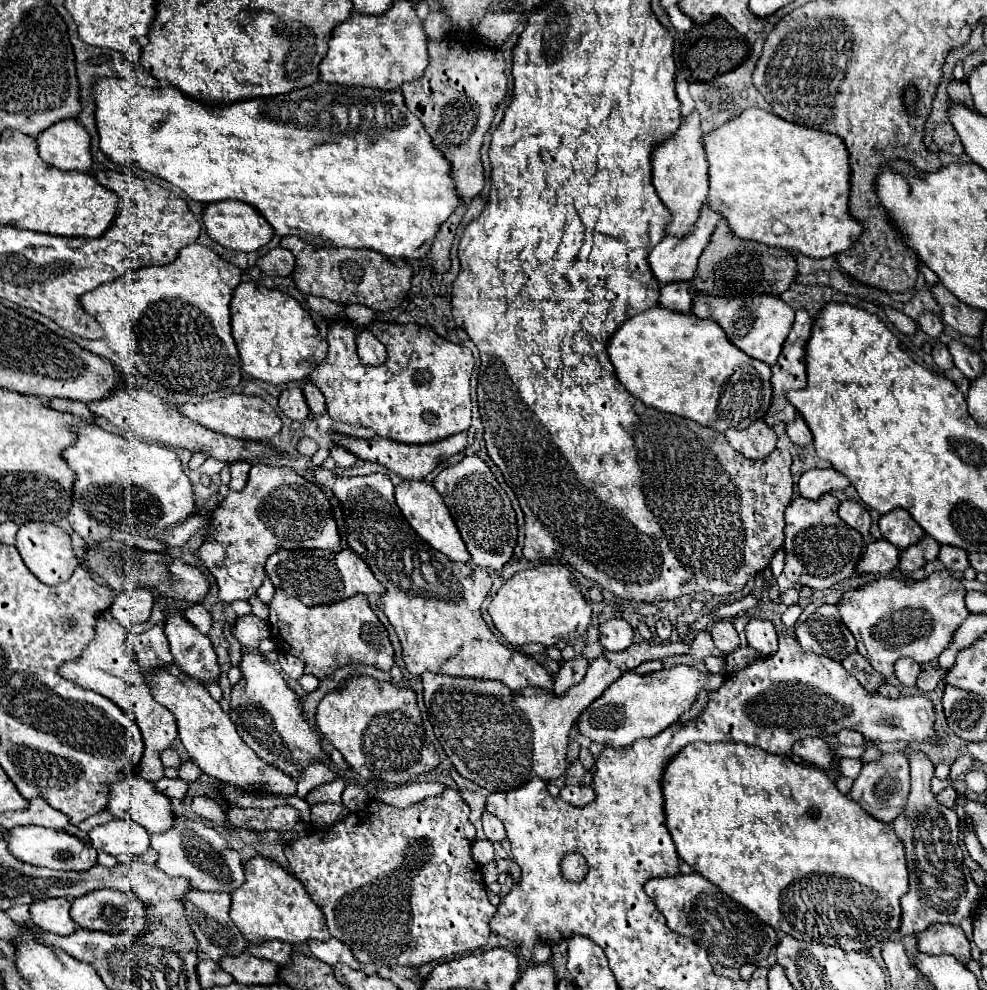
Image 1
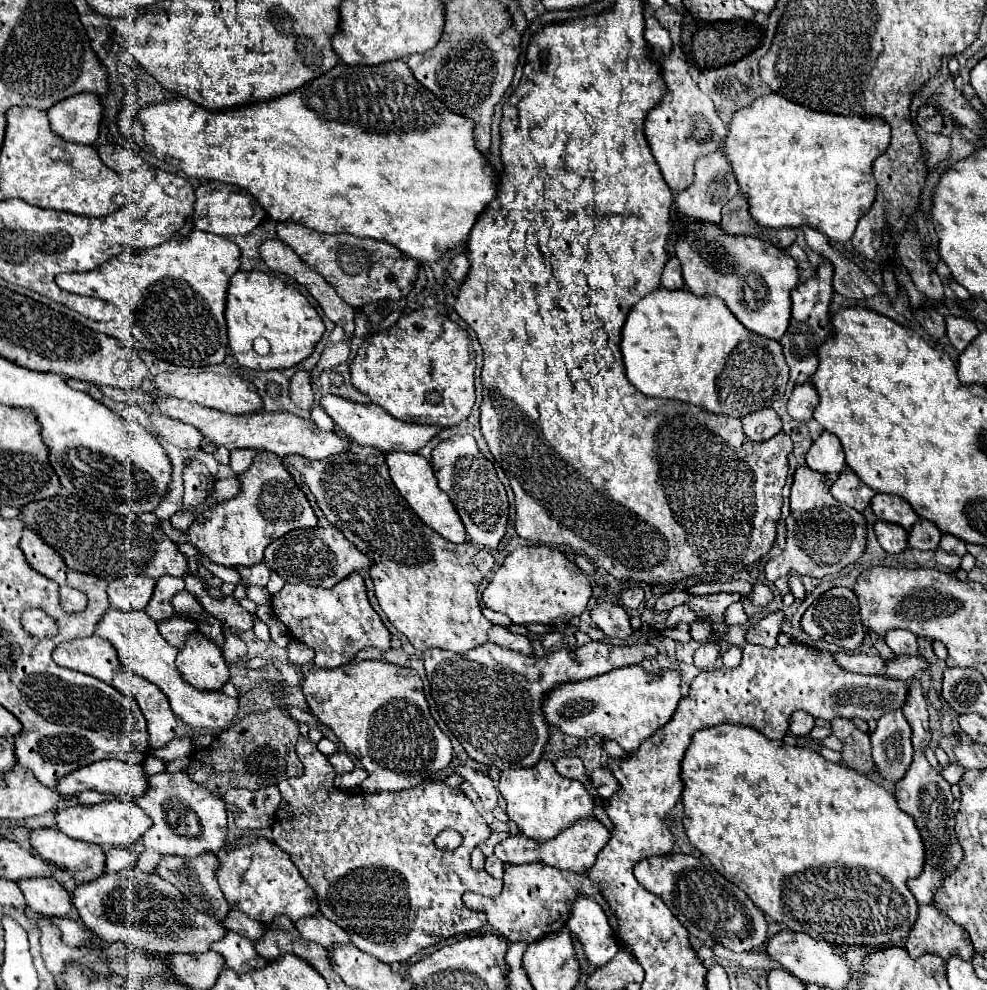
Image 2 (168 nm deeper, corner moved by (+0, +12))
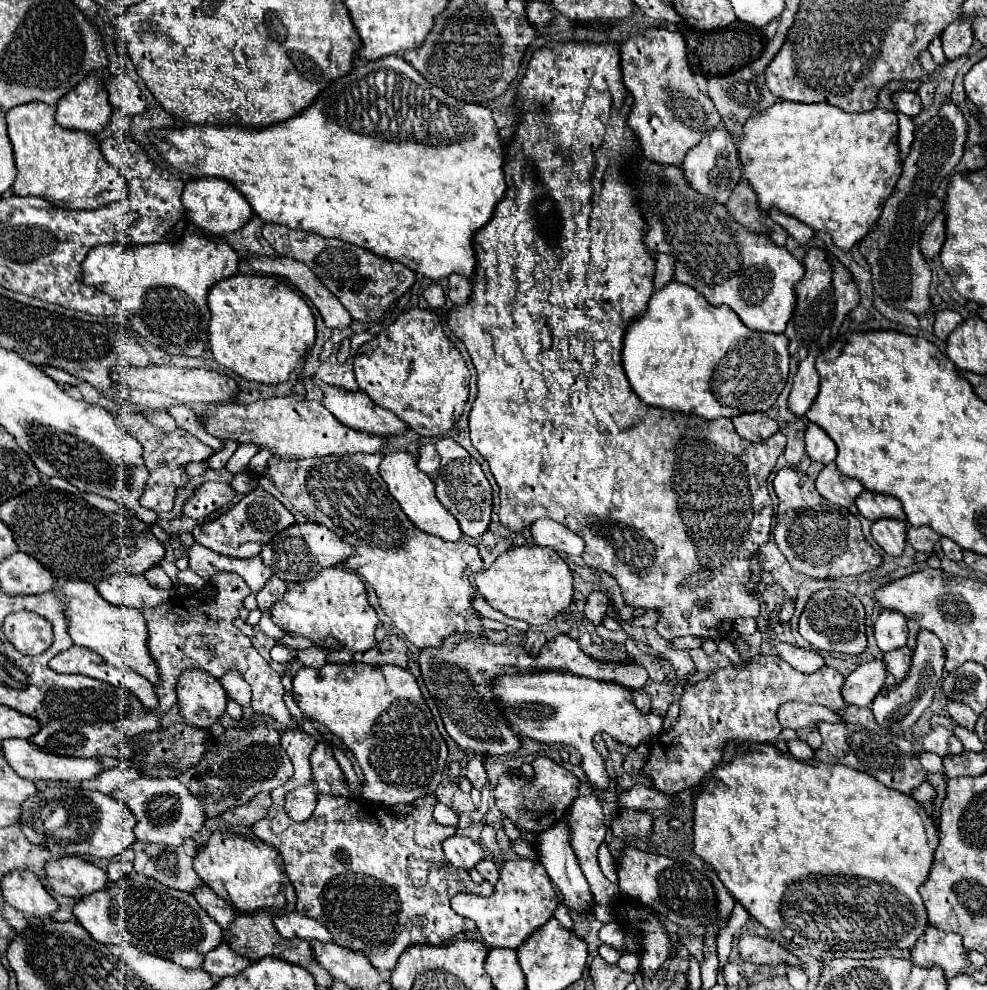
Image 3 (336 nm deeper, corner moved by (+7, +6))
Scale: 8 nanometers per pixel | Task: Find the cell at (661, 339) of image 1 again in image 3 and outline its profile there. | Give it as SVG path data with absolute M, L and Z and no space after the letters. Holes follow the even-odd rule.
M668 282L668 286L664 286L664 290L658 290L652 294L648 308L642 316L634 318L632 324L628 324L626 334L624 334L624 348L622 348L622 366L626 372L626 378L632 386L632 390L638 394L638 398L642 402L646 402L648 406L656 406L656 408L666 408L666 410L678 410L678 412L686 412L686 414L696 414L700 418L734 418L746 412L766 412L778 398L778 394L782 392L786 378L788 378L788 340L784 334L766 334L766 332L754 332L750 328L746 328L740 318L734 314L732 308L728 306L712 306L700 292L696 292L694 288L680 284L680 282Z

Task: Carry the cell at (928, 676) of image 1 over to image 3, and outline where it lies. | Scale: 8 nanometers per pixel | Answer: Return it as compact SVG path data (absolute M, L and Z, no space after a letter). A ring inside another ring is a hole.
M868 660L860 664L850 676L846 676L842 696L854 706L868 708L886 680L884 660Z

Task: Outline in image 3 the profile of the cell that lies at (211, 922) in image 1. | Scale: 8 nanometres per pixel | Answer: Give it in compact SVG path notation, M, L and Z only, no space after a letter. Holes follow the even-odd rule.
M188 838L178 850L146 842L134 842L132 848L136 852L134 870L138 874L150 876L168 888L176 888L188 894L194 894L196 888L204 886L192 866L194 856L200 850L196 840Z

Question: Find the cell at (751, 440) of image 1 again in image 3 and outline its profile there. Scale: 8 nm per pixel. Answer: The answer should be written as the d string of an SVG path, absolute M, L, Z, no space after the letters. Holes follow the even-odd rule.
M762 412L740 414L740 416L732 418L732 422L734 422L736 432L748 442L762 442L778 432L778 424Z

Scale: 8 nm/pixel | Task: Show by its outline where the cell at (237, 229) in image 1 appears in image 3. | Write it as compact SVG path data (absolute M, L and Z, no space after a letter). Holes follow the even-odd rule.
M196 178L190 180L182 192L182 204L186 208L188 222L208 236L226 236L240 230L252 216L252 208L246 198L222 178Z

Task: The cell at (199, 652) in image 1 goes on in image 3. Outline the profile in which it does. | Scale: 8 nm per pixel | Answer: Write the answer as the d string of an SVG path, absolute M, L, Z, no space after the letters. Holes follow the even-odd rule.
M186 670L176 684L180 714L186 724L210 728L226 710L226 690L218 678L204 674L204 670Z

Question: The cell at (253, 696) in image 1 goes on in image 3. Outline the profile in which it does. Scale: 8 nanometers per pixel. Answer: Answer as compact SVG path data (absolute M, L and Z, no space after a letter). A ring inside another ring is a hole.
M263 612L261 619L258 623L261 631L263 631L266 635L273 638L276 641L280 641L284 636L285 632L274 624L271 620L271 616L269 613Z

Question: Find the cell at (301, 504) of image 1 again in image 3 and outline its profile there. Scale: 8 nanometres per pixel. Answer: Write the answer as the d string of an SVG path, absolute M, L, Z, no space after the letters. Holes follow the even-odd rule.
M256 488L250 494L246 494L236 506L232 506L228 512L220 514L210 522L196 526L192 530L192 536L200 546L206 546L218 554L232 556L232 558L252 558L258 556L262 546L268 544L278 532L286 530L292 524L296 524L292 512L286 510L284 504L276 500L272 494L268 494L262 488Z

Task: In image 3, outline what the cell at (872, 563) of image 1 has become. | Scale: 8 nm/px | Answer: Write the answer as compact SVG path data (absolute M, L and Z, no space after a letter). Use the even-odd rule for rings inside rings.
M878 520L872 524L872 536L886 554L900 556L906 544L906 524L898 520Z

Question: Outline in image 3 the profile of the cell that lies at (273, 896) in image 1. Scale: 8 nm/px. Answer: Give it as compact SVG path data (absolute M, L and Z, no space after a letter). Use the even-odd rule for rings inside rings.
M216 832L194 858L196 874L238 912L270 912L274 916L296 912L296 892L288 880L280 852L256 838L224 836Z

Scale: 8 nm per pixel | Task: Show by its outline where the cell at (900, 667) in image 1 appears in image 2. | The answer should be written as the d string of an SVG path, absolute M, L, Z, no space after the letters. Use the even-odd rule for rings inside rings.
M889 630L885 642L895 654L917 654L917 636L909 630Z

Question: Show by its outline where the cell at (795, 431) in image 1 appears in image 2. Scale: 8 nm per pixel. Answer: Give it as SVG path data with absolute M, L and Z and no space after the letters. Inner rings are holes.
M803 382L797 384L789 402L787 402L787 412L791 418L799 420L799 422L809 422L813 418L813 410L819 404L819 396L817 390L811 382Z

